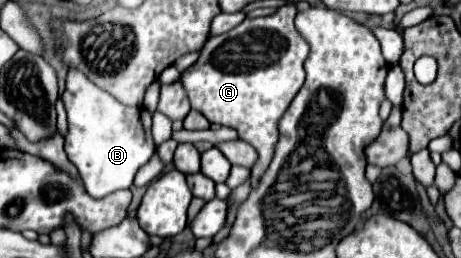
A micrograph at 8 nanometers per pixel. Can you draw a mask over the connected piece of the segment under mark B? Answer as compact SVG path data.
M78 69L68 71L66 91L62 93L62 101L64 101L66 113L68 113L66 153L68 153L68 159L80 171L80 177L84 181L88 194L95 199L100 199L118 189L130 189L136 171L144 163L148 163L150 157L154 155L154 141L152 141L152 133L150 133L150 125L152 125L150 113L144 107L122 105L108 91L104 91L104 89L96 87L92 81L88 81L84 77L84 73L80 73Z

